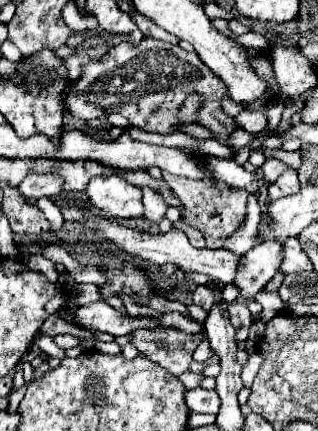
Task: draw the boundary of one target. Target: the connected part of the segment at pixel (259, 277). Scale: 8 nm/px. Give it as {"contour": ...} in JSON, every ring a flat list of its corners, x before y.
{"contour":[[258,243,256,247,252,247,240,261,240,269,238,275,234,279,234,285,238,285,240,295,246,299,252,299,278,271,278,263,282,261,282,243]]}

